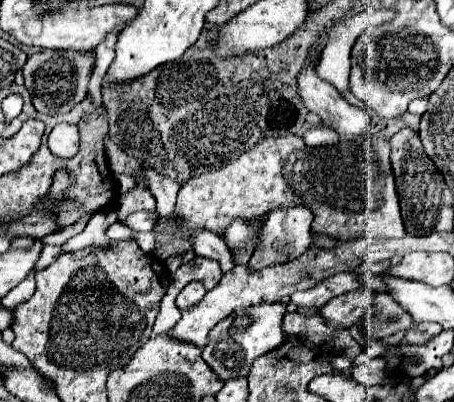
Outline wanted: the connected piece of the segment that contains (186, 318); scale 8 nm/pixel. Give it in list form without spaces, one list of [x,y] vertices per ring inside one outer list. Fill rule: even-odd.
[[[353,239],[353,241],[337,243],[333,249],[311,247],[299,259],[284,265],[267,267],[263,271],[249,271],[247,267],[235,267],[231,273],[223,275],[219,287],[207,291],[207,295],[197,305],[183,309],[181,319],[177,321],[177,325],[173,329],[167,331],[167,335],[171,339],[185,341],[195,347],[205,347],[211,327],[215,327],[215,323],[219,323],[227,315],[231,315],[231,311],[235,311],[239,307],[251,307],[251,305],[263,303],[263,301],[281,301],[283,297],[289,297],[296,291],[313,288],[325,277],[331,277],[341,271],[349,271],[355,265],[359,265],[363,255],[367,253],[367,245],[369,245],[367,239]]]

